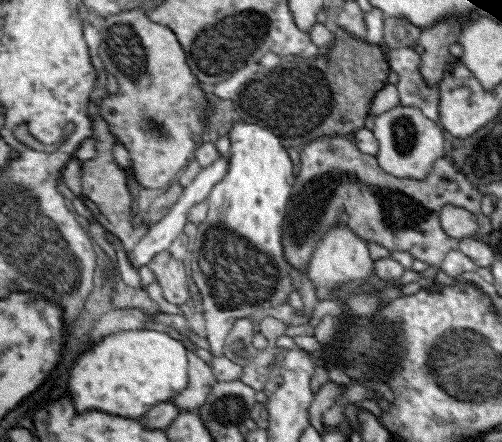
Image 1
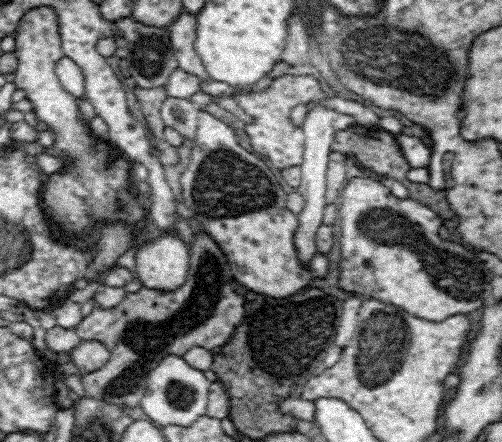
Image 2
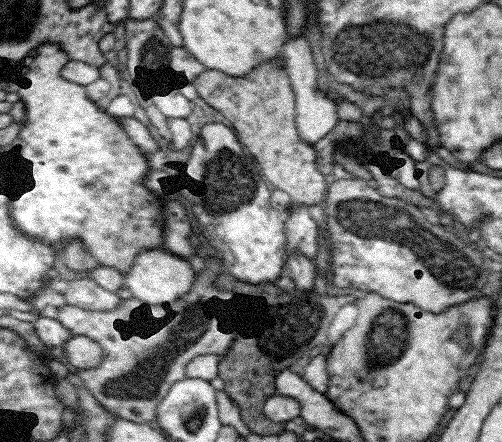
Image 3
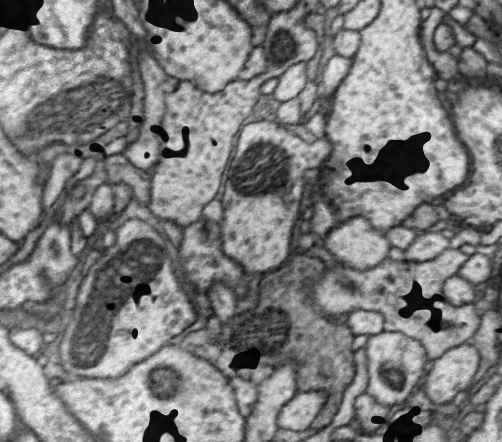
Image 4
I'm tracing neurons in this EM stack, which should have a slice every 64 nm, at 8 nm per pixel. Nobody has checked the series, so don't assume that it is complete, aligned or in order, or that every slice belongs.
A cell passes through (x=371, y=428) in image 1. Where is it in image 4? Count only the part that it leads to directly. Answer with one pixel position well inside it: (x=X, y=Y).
(x=444, y=38)

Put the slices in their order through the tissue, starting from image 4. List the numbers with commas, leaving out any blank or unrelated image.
4, 3, 2, 1

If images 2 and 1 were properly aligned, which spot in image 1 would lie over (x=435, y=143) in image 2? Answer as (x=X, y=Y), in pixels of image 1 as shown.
(x=54, y=168)

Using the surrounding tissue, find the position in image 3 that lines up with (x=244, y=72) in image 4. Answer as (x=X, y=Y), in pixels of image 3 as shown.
(x=196, y=63)

